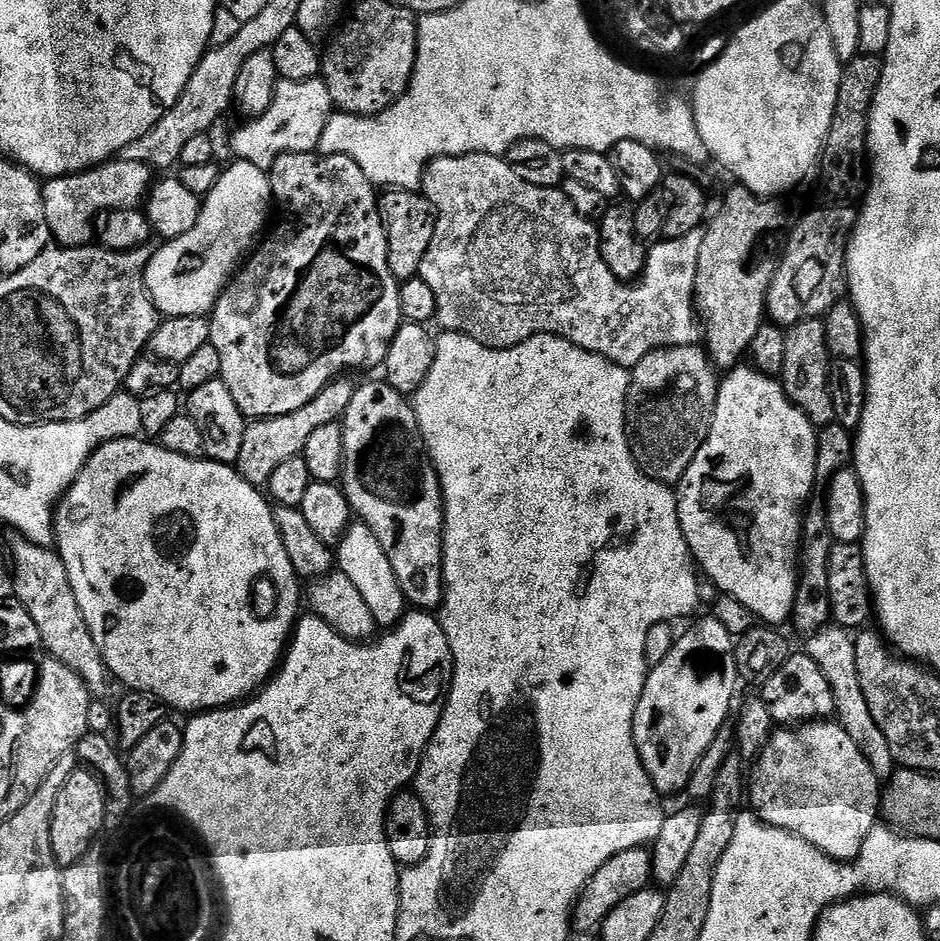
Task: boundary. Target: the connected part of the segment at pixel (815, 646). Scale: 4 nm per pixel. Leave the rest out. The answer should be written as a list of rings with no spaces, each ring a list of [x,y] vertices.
[[[825,626],[807,637],[806,651],[814,662],[818,662],[818,670],[826,674],[826,682],[830,682],[830,694],[834,694],[836,707],[835,719],[854,738],[858,750],[866,754],[866,762],[881,778],[891,777],[894,771],[894,761],[890,754],[890,745],[882,730],[878,730],[878,722],[870,715],[870,706],[866,706],[866,694],[862,694],[862,685],[858,683],[858,664],[854,659],[854,636],[847,628]]]

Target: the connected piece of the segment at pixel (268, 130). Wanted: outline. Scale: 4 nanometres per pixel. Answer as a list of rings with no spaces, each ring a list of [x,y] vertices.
[[[323,79],[302,82],[281,80],[276,86],[274,102],[270,102],[270,110],[244,122],[244,125],[233,134],[233,157],[268,170],[278,157],[287,152],[315,152],[320,147],[322,130],[326,130],[326,122],[333,112],[330,90]]]

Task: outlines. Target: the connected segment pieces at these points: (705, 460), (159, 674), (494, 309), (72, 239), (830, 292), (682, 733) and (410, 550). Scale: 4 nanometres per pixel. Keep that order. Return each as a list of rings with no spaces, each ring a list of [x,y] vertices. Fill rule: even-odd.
[[[737,366],[727,373],[728,376],[719,381],[716,390],[716,409],[712,415],[710,434],[698,450],[694,462],[690,462],[690,470],[680,479],[678,485],[678,514],[682,534],[686,538],[689,550],[692,551],[693,561],[702,569],[703,575],[716,584],[723,595],[738,598],[742,606],[747,606],[756,615],[757,621],[768,626],[784,626],[792,619],[796,585],[798,583],[798,557],[802,547],[802,517],[809,503],[808,495],[812,487],[818,484],[816,479],[816,433],[815,424],[809,420],[808,415],[800,409],[793,400],[784,393],[783,383],[779,379],[762,374],[754,366]]]
[[[129,438],[127,440],[112,440],[109,444],[102,445],[89,458],[86,466],[78,474],[78,478],[70,485],[67,492],[61,496],[60,503],[56,506],[54,513],[54,544],[60,553],[62,562],[66,566],[66,574],[70,574],[70,586],[74,590],[74,598],[78,602],[82,618],[86,618],[86,626],[102,654],[104,665],[108,667],[109,673],[115,679],[117,676],[125,684],[123,686],[125,689],[133,692],[148,692],[152,696],[157,696],[169,709],[177,708],[180,712],[188,712],[187,714],[199,714],[213,708],[227,708],[237,702],[249,699],[253,693],[263,688],[277,671],[278,665],[290,643],[290,637],[295,629],[296,621],[302,612],[302,609],[300,609],[300,604],[302,608],[302,580],[294,570],[294,562],[290,562],[290,554],[286,554],[286,546],[282,542],[282,534],[276,525],[276,514],[269,497],[257,485],[246,482],[246,478],[239,476],[233,465],[219,464],[217,460],[209,460],[207,458],[190,460],[185,456],[166,450],[159,442],[149,442],[144,438]]]
[[[471,152],[465,156],[440,156],[432,160],[424,169],[424,183],[422,194],[433,206],[435,216],[434,238],[430,247],[426,250],[426,258],[422,258],[419,279],[434,290],[436,299],[436,320],[439,327],[446,332],[463,332],[465,336],[474,338],[479,344],[487,348],[513,348],[531,336],[550,335],[562,337],[571,344],[584,348],[587,352],[598,353],[608,360],[622,365],[623,368],[632,369],[648,353],[658,348],[676,347],[678,345],[697,345],[702,338],[702,328],[696,323],[695,294],[698,270],[698,257],[702,248],[704,231],[701,227],[687,232],[682,236],[664,238],[649,247],[646,262],[641,275],[632,283],[618,280],[610,268],[606,266],[600,250],[599,227],[588,219],[582,218],[570,200],[566,198],[563,189],[552,187],[533,186],[525,182],[514,173],[514,170],[506,168],[505,161],[499,156]]]
[[[123,158],[110,159],[97,168],[87,168],[85,172],[45,179],[42,184],[42,202],[44,221],[51,239],[57,245],[66,248],[91,245],[94,240],[94,229],[102,214],[127,208],[140,208],[151,192],[153,183],[154,170],[149,164]]]
[[[848,206],[816,208],[796,224],[788,249],[775,265],[772,284],[768,287],[766,316],[771,323],[791,326],[803,320],[827,316],[834,305],[841,303],[846,292],[846,249],[854,212]]]
[[[715,618],[700,620],[688,633],[677,635],[676,644],[649,671],[648,681],[640,695],[638,706],[634,710],[632,733],[636,749],[640,755],[642,766],[646,774],[652,779],[657,793],[680,792],[688,787],[688,780],[694,774],[694,766],[706,754],[710,742],[720,732],[720,729],[729,723],[728,711],[733,711],[732,699],[736,696],[736,645],[734,638]]]
[[[383,379],[373,384],[361,383],[354,398],[350,398],[350,406],[346,406],[342,427],[342,487],[348,504],[359,523],[370,526],[374,538],[382,542],[382,550],[386,550],[386,558],[394,566],[405,601],[416,610],[439,609],[444,603],[444,489],[424,447],[415,407],[405,393],[394,390]]]

